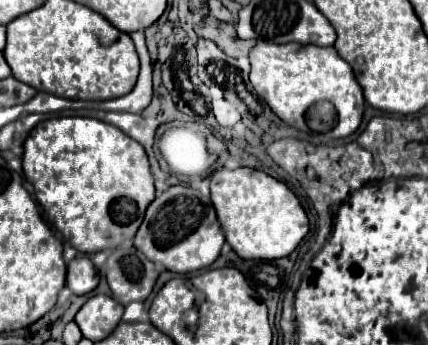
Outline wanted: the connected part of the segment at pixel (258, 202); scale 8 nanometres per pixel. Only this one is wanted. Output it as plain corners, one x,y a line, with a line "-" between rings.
217,170
211,176
211,202
229,246
243,260
277,260
289,256
309,232
309,220
297,196
261,170

